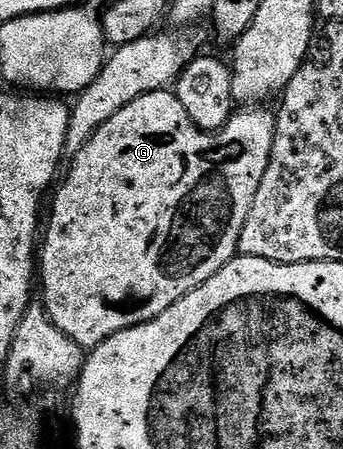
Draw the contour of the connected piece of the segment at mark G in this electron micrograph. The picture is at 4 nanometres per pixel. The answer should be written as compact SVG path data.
M166 88L164 90L156 90L150 94L139 96L139 100L131 100L131 104L127 104L127 108L123 108L119 112L115 112L115 116L111 116L111 120L107 120L107 124L103 124L103 128L99 128L99 132L95 132L95 136L91 136L89 143L82 148L80 152L72 155L71 162L73 167L69 170L69 175L65 178L65 183L61 187L58 185L57 199L53 202L53 211L48 211L47 222L49 218L49 227L44 227L43 241L39 246L39 294L43 299L43 305L46 313L49 314L49 319L64 333L67 337L72 338L73 342L82 348L92 348L94 346L102 346L107 339L115 336L124 330L130 330L136 326L143 326L145 323L155 320L163 312L167 312L167 308L171 308L183 296L187 296L195 288L199 288L207 280L211 280L211 276L215 276L220 272L227 263L232 262L235 255L238 253L237 245L239 244L239 236L243 232L243 224L247 220L247 216L251 212L251 204L255 204L255 192L259 192L259 184L263 184L263 172L267 172L267 164L269 163L269 156L271 154L271 144L275 138L275 124L277 123L276 117L272 113L268 114L265 108L258 109L254 112L249 108L241 108L234 113L230 118L229 123L216 132L204 132L189 119L187 112L183 112L183 104L179 104L176 93L172 89Z

